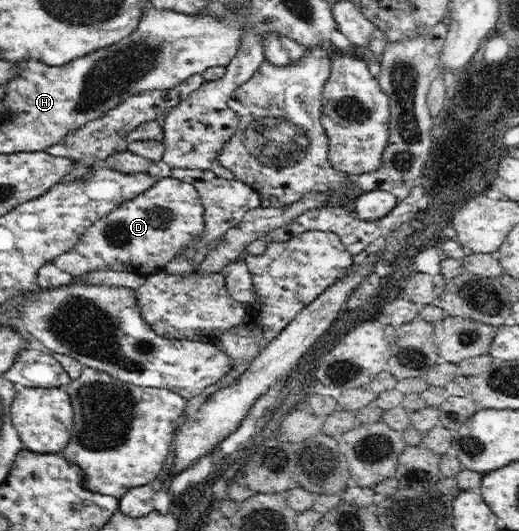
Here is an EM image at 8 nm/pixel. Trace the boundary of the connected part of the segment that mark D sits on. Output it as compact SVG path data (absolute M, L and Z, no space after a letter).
M173 176L161 178L145 193L123 201L107 217L87 227L77 245L52 261L61 271L74 275L99 269L127 271L148 276L163 268L178 253L184 252L204 230L204 206L197 188Z

